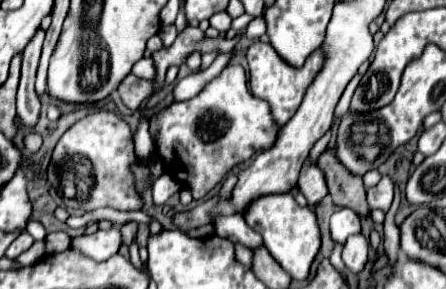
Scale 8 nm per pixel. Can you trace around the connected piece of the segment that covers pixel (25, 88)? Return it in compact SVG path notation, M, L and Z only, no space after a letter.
M37 28L33 40L25 46L23 52L23 64L21 64L21 78L17 88L17 124L23 128L33 128L41 116L41 102L35 94L35 72L39 64L41 44L45 38L45 30Z

